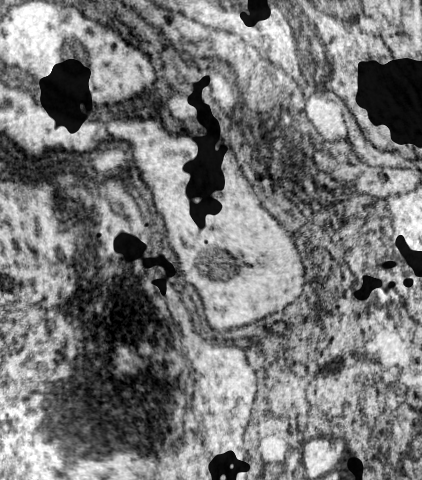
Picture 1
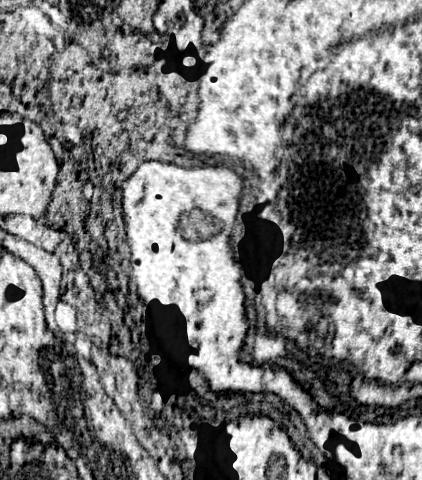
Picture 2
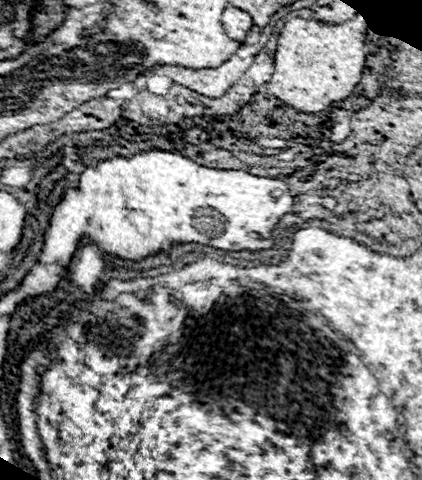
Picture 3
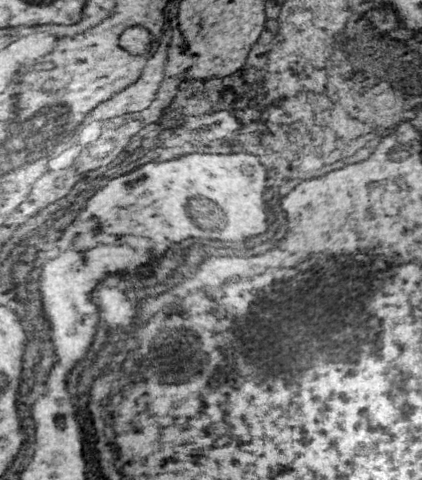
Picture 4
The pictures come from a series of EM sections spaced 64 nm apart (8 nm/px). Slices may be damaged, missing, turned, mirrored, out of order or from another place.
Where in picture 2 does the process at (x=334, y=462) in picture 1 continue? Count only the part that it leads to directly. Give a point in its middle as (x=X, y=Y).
(x=175, y=16)

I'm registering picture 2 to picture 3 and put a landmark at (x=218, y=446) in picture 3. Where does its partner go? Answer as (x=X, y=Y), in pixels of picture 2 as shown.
(x=408, y=190)

